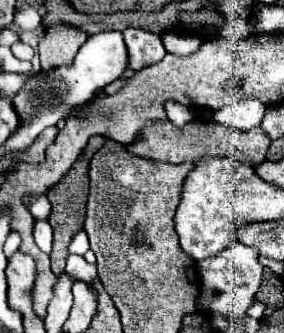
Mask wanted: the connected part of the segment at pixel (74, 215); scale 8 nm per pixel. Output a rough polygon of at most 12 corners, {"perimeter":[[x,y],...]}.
{"perimeter":[[90,137],[70,173],[50,189],[52,271],[62,273],[82,231],[88,165],[104,137]]}

